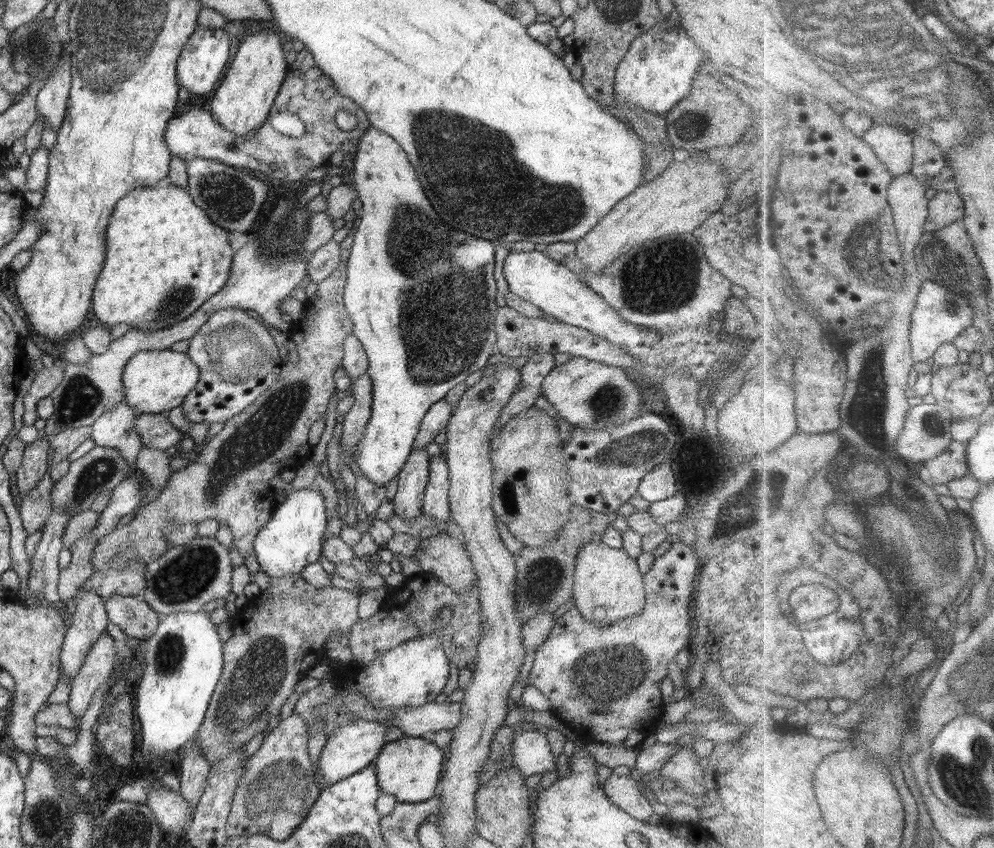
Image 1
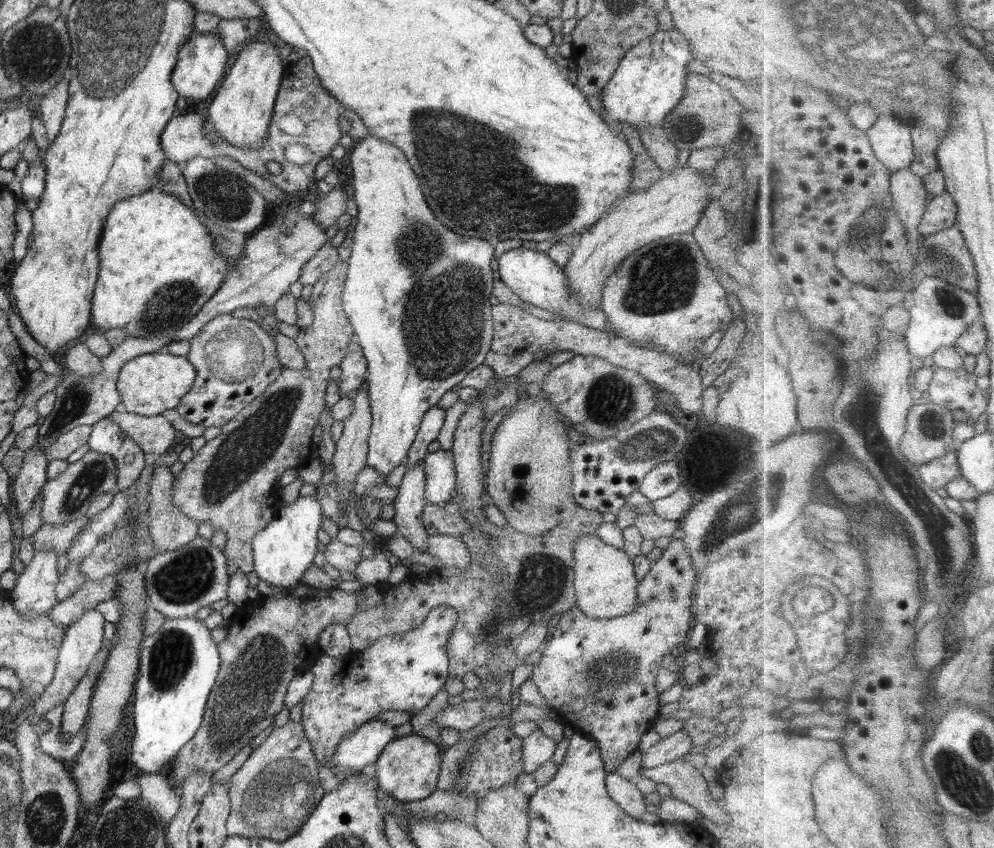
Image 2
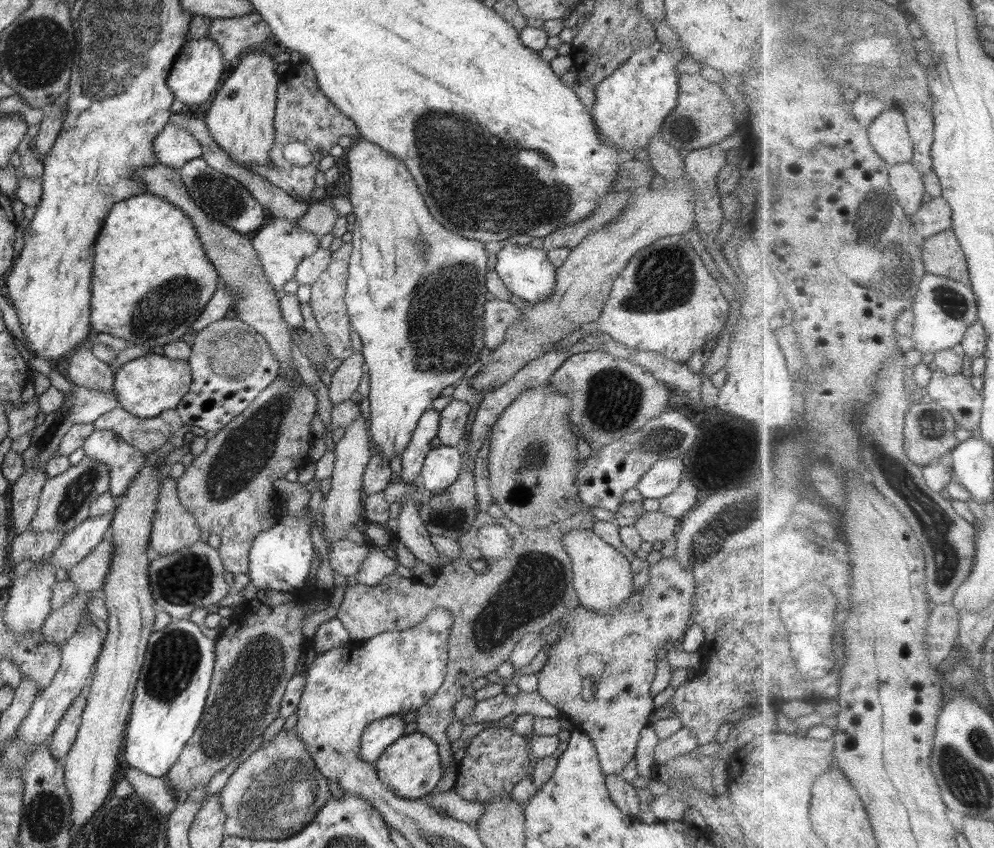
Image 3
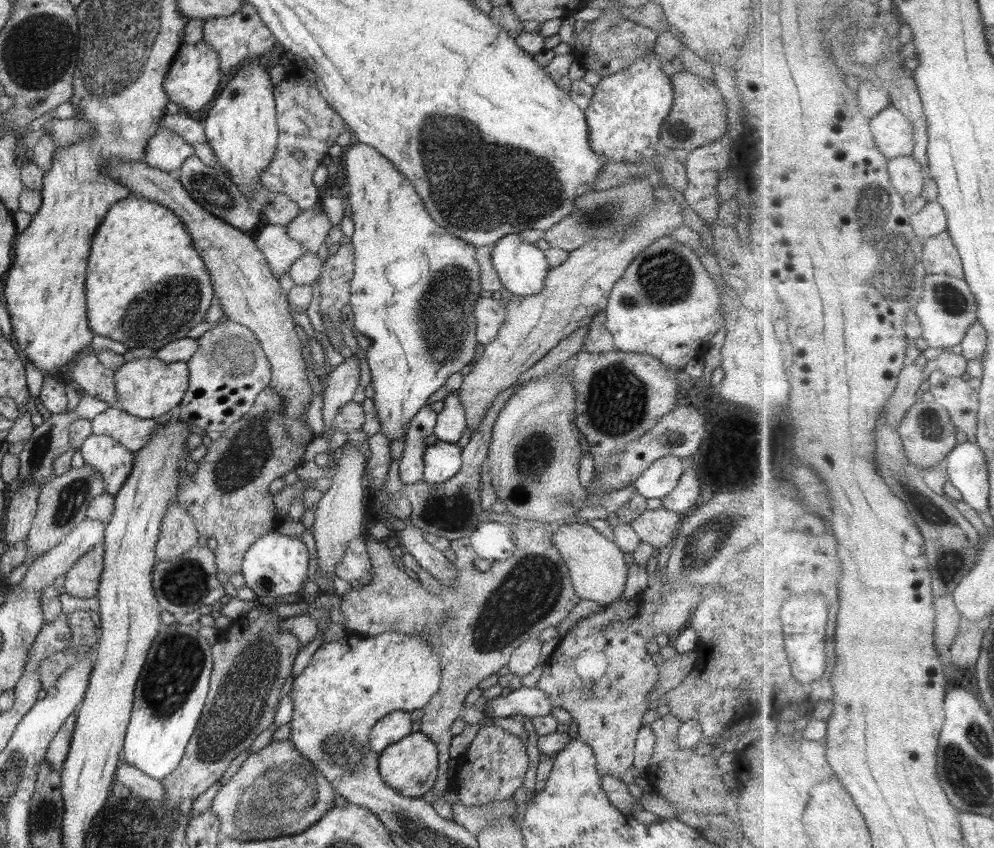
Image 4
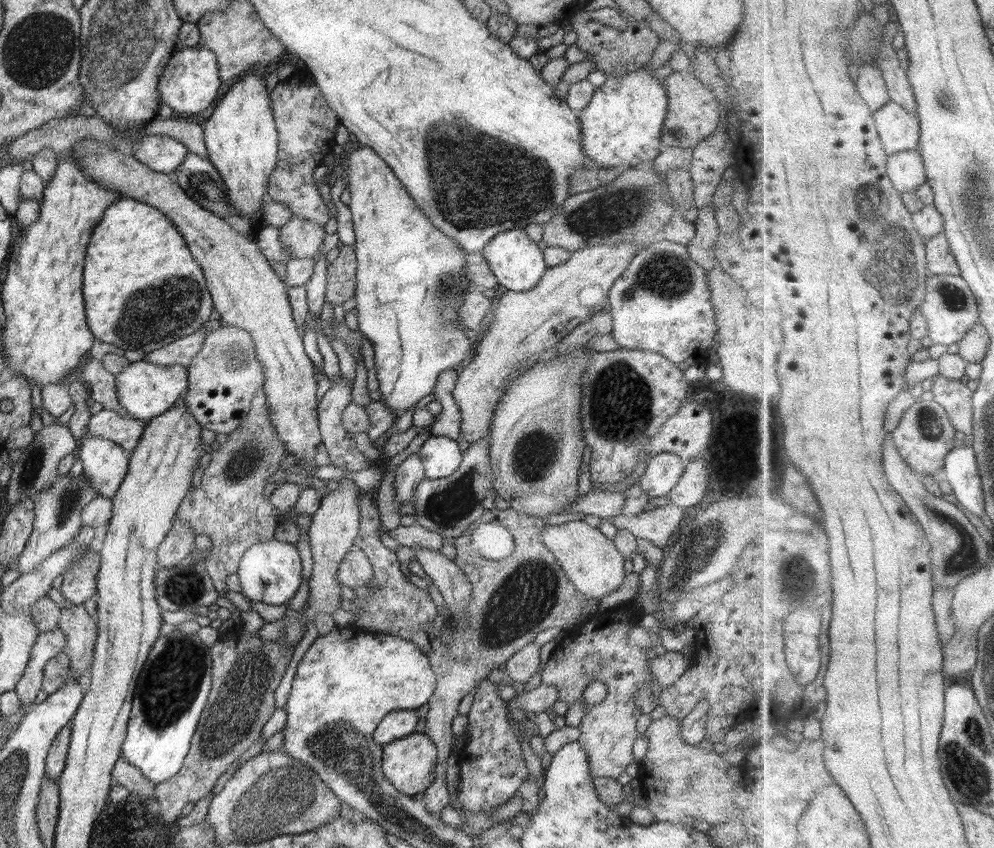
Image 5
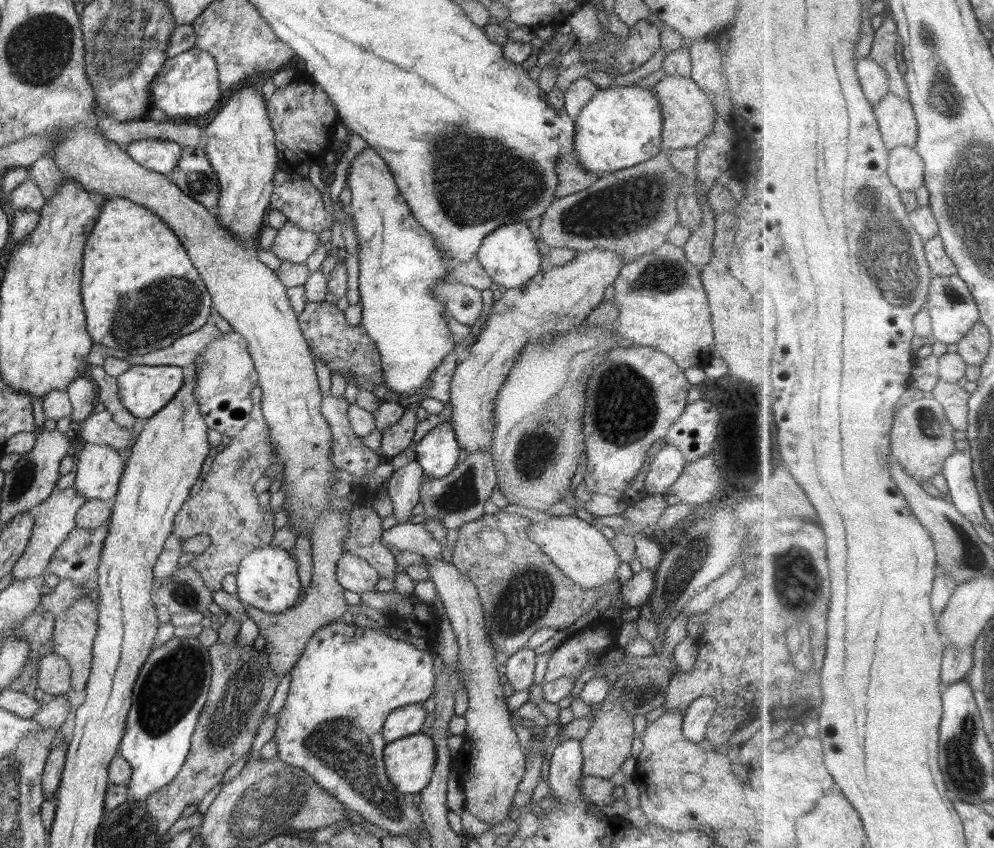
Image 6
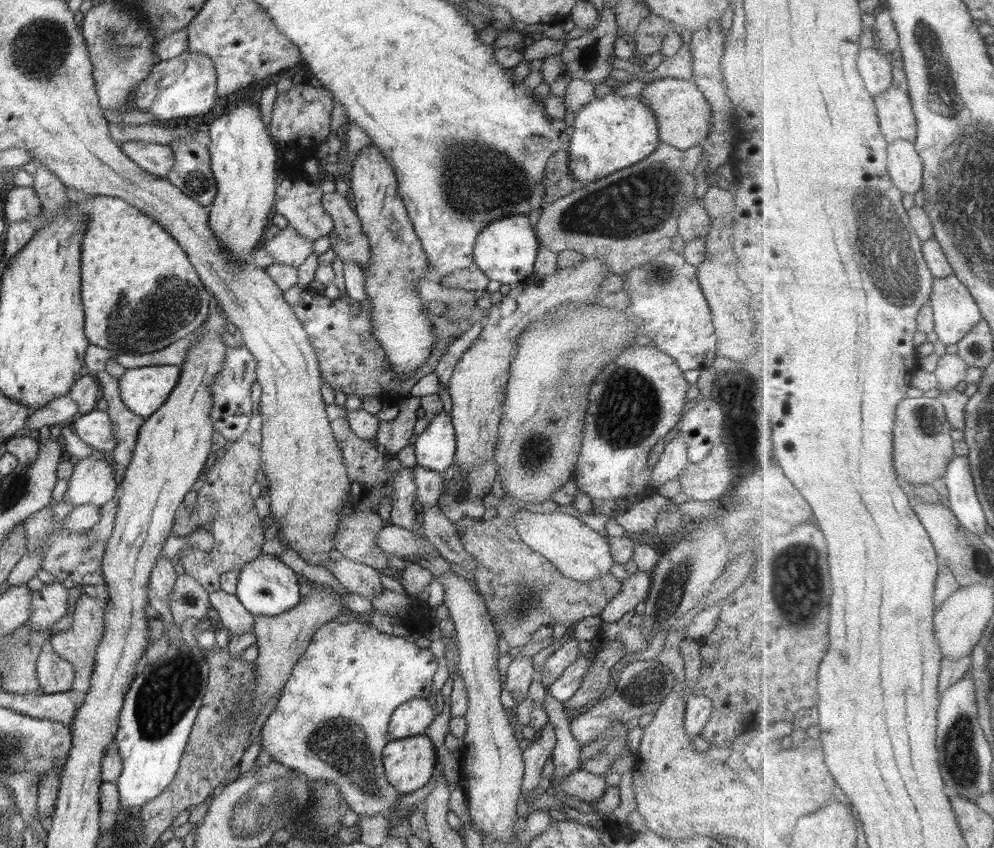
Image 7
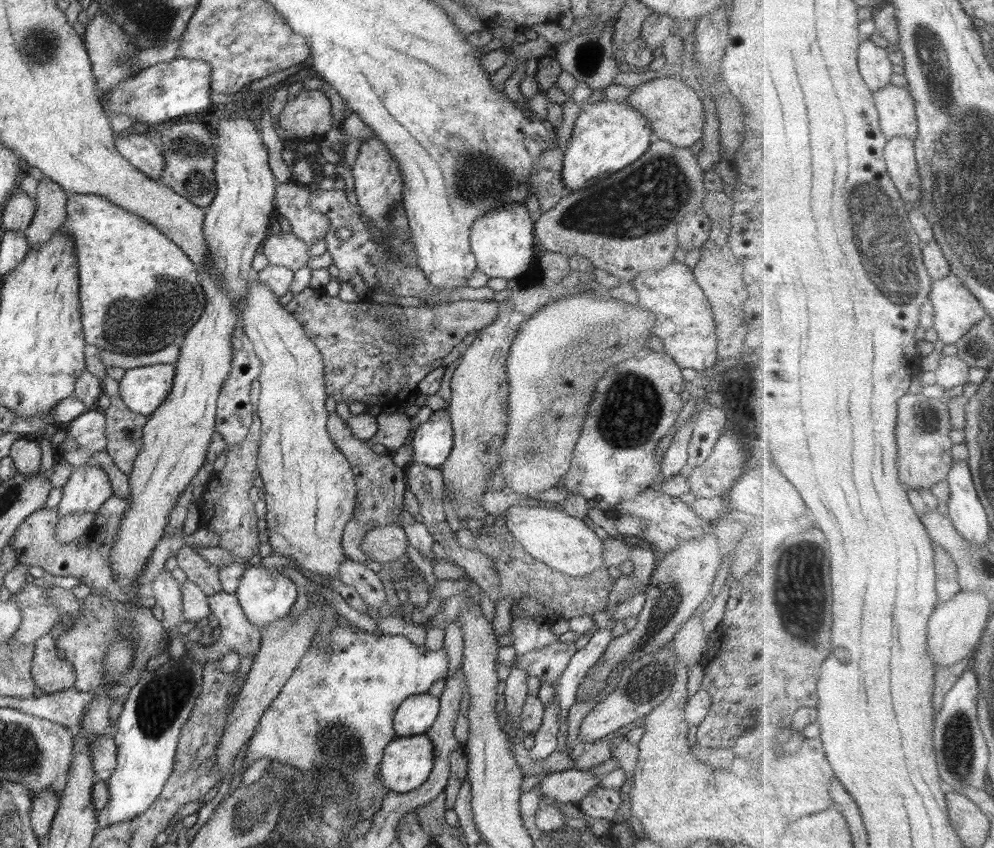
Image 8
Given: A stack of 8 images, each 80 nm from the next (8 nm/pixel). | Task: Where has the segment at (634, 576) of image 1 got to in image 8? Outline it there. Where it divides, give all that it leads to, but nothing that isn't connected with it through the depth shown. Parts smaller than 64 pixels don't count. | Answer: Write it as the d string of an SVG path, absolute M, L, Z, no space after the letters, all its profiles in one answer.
M550 504L511 506L505 512L506 526L511 535L536 560L573 577L583 577L603 568L603 540L583 520L573 518Z

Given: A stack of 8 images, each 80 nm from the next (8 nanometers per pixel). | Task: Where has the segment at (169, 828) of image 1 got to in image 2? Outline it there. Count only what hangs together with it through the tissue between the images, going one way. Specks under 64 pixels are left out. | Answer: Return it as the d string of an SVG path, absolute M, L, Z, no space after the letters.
M144 773L138 776L138 786L140 786L140 794L144 801L169 823L178 814L181 805L181 797L173 791L174 787L170 787L166 778L161 775Z

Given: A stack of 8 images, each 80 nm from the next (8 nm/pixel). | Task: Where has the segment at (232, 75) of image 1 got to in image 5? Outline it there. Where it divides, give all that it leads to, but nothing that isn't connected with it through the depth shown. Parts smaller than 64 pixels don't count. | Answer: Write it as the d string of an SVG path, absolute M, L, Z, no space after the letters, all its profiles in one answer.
M254 70L244 75L244 79L234 83L224 94L224 97L216 104L216 108L208 120L203 124L203 137L207 148L207 157L216 167L225 184L225 199L229 206L240 217L252 220L252 216L265 206L265 194L270 175L277 168L277 152L279 149L279 132L276 128L269 90L260 73Z

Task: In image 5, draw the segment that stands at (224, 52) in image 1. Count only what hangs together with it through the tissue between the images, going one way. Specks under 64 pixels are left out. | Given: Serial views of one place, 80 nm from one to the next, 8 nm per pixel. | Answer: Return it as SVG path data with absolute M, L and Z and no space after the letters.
M198 43L196 46L174 52L161 72L157 89L161 104L168 104L173 112L191 115L198 114L214 104L214 100L218 98L221 83L217 56Z

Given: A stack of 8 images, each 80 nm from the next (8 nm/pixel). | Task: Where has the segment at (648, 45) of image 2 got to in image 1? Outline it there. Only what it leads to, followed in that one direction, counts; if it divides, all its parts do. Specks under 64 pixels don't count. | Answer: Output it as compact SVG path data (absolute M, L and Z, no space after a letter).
M674 9L668 19L662 18L632 42L615 72L613 94L617 102L639 106L646 112L664 116L690 92L692 81L700 72L698 65L708 60L700 56L702 50L688 37L680 19Z

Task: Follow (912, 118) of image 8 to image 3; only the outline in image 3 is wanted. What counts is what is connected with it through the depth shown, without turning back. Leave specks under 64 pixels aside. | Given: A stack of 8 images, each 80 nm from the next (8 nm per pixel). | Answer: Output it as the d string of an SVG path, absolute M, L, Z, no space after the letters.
M886 108L869 128L876 150L891 165L915 159L916 143L902 109Z

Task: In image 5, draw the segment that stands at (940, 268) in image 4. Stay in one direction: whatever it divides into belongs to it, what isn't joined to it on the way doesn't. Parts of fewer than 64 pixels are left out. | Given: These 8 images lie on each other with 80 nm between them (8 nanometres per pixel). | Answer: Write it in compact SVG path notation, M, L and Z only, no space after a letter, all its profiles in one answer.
M945 233L927 240L927 251L932 275L962 276L962 268Z

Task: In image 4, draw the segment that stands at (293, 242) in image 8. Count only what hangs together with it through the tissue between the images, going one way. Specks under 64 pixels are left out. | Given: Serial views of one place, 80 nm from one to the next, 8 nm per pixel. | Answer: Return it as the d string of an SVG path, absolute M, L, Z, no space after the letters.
M322 207L302 210L296 218L286 225L286 233L298 241L306 253L317 252L326 241L332 225Z

